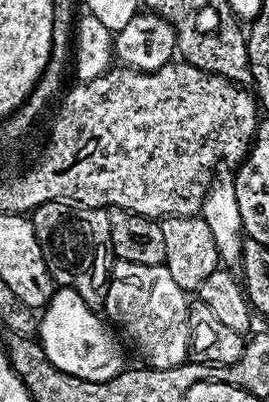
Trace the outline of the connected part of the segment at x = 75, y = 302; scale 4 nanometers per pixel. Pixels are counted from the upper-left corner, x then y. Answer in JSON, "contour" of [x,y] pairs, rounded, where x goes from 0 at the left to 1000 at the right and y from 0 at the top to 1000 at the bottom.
{"contour":[[[212,716],[141,799],[141,846],[171,893],[216,923],[245,923],[312,948],[401,948],[465,915],[468,898],[431,871],[431,848],[387,821],[375,781],[290,734],[290,724]]]}

